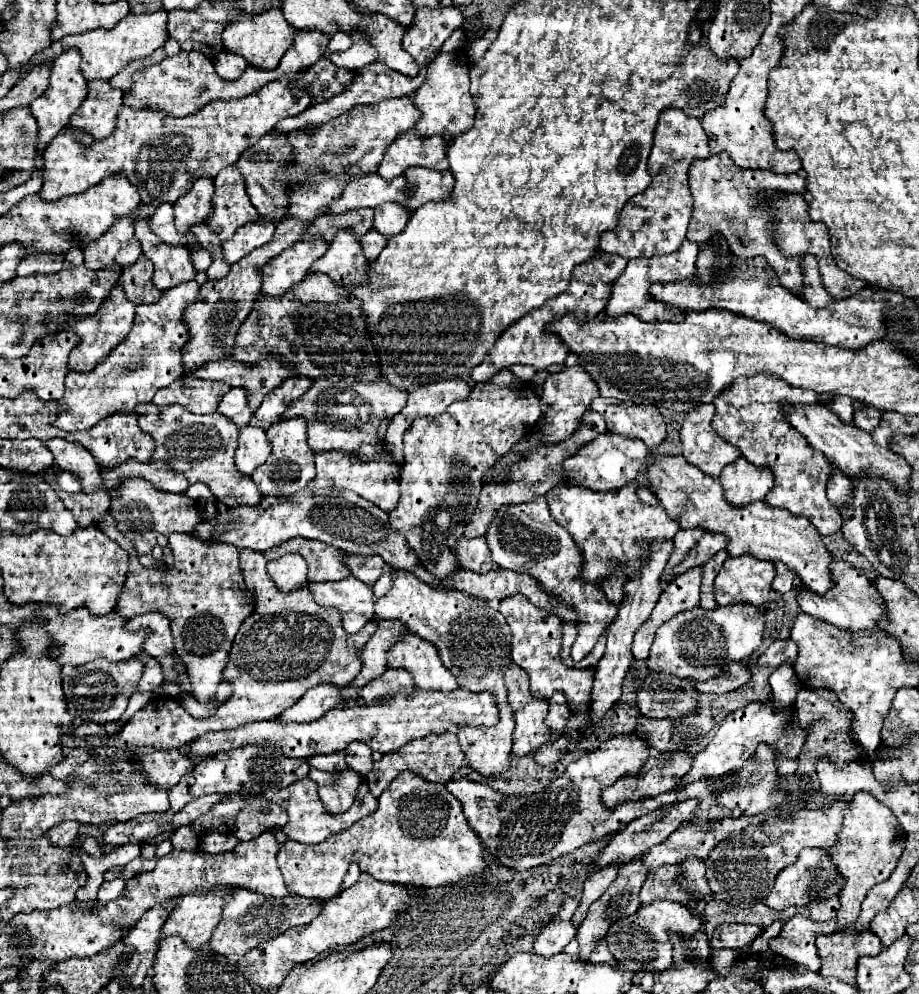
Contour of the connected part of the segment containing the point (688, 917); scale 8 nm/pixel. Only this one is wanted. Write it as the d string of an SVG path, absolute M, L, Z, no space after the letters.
M652 900L648 906L640 906L636 914L628 918L620 918L614 922L606 934L606 944L616 958L618 966L626 970L642 970L642 972L660 972L672 966L672 946L668 938L668 928L674 930L676 934L688 938L692 936L700 926L700 920L688 912L688 908L668 902L668 900Z

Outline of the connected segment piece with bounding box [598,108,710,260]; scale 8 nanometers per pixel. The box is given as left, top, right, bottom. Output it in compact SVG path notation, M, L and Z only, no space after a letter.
M674 108L660 114L654 134L654 146L648 158L648 172L652 176L652 184L644 192L628 200L620 214L616 230L600 236L598 250L604 254L618 254L626 260L666 256L676 252L686 238L686 228L692 214L688 168L694 160L704 160L708 156L708 138L700 120L688 118L684 112L678 112Z

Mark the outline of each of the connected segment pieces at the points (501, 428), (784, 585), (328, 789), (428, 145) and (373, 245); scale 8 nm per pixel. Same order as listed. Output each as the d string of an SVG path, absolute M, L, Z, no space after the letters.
M500 370L492 380L476 384L466 400L452 402L448 410L444 410L436 418L418 416L406 430L404 464L400 476L400 502L396 510L390 512L390 526L406 536L408 546L416 552L420 564L428 572L432 572L438 578L446 578L448 574L460 570L460 566L456 566L456 558L452 558L452 550L456 546L456 540L462 538L464 526L478 504L484 474L508 450L512 450L516 442L520 442L528 432L532 432L540 414L540 404L532 384L518 380L510 370Z
M774 562L774 566L776 566L776 578L772 582L772 590L776 590L778 594L790 592L794 588L796 574L784 562Z
M310 768L308 774L320 788L320 798L324 808L332 814L342 814L354 802L356 788L360 786L360 774L354 770L342 770L340 774L328 774L318 768Z
M414 128L396 136L396 142L386 148L378 166L378 174L384 180L392 180L406 172L410 166L424 166L432 170L448 170L448 140L440 134L420 136Z
M370 230L368 234L364 234L364 238L362 238L362 250L364 250L366 262L372 264L376 260L376 256L380 256L384 246L386 246L386 238L382 234L376 234L376 230Z

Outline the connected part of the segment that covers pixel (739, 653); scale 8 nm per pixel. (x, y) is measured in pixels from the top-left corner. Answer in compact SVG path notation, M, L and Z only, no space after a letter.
M730 604L718 606L714 610L704 610L700 606L672 616L656 632L656 640L646 662L648 672L674 674L678 678L708 680L720 674L726 664L740 662L748 658L760 644L764 632L764 614L756 606Z

